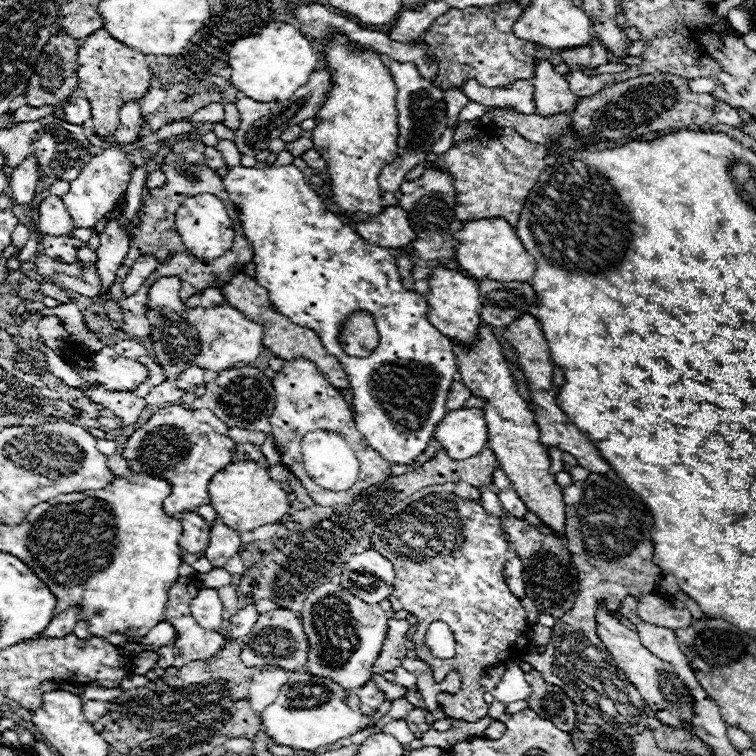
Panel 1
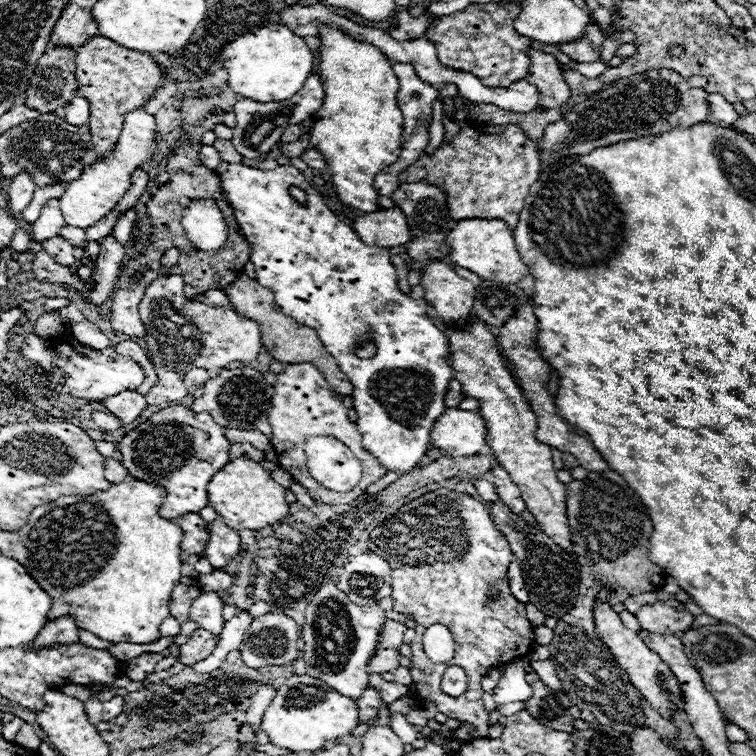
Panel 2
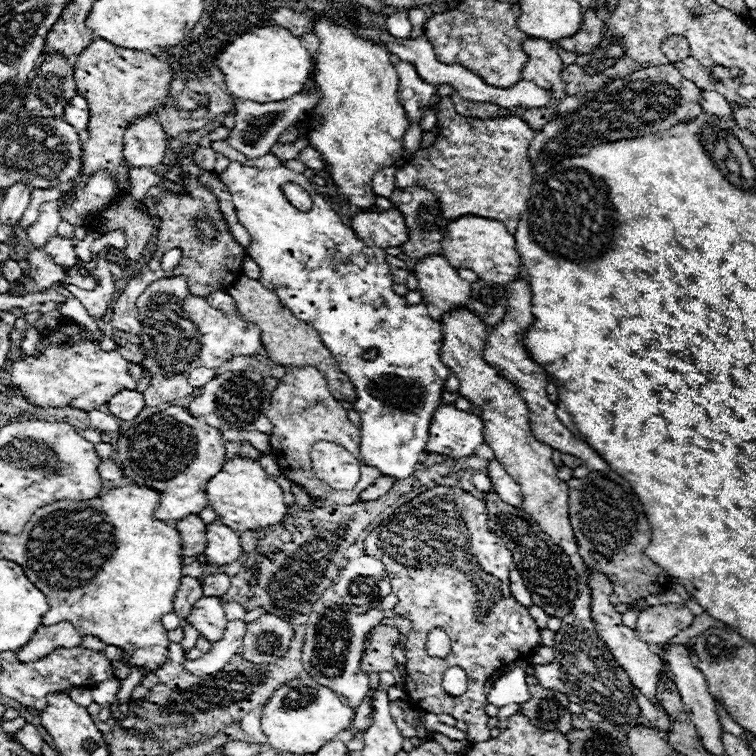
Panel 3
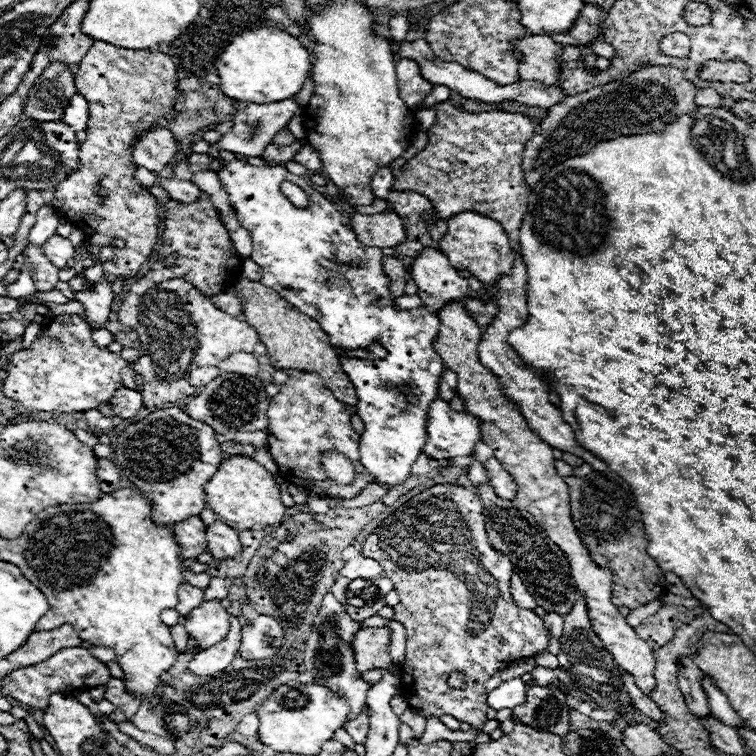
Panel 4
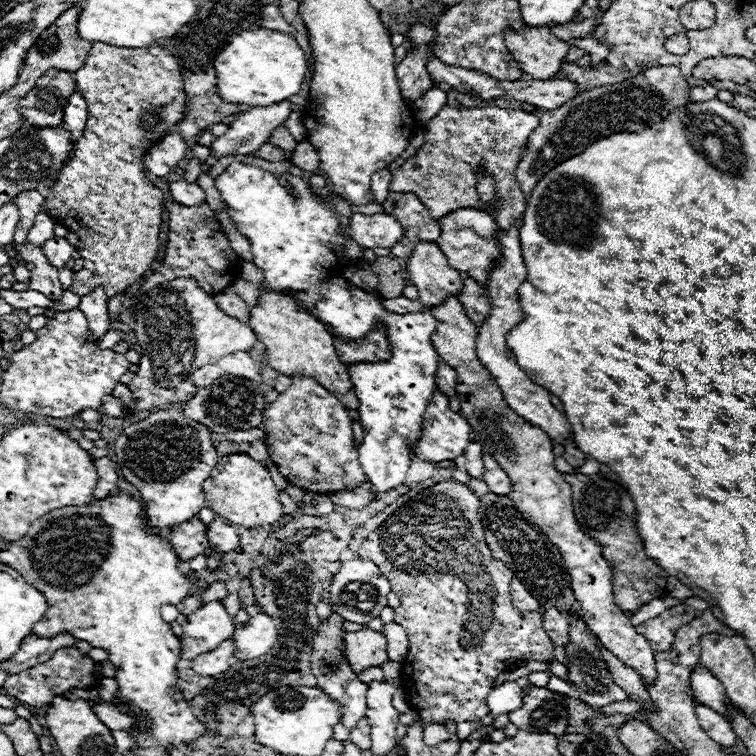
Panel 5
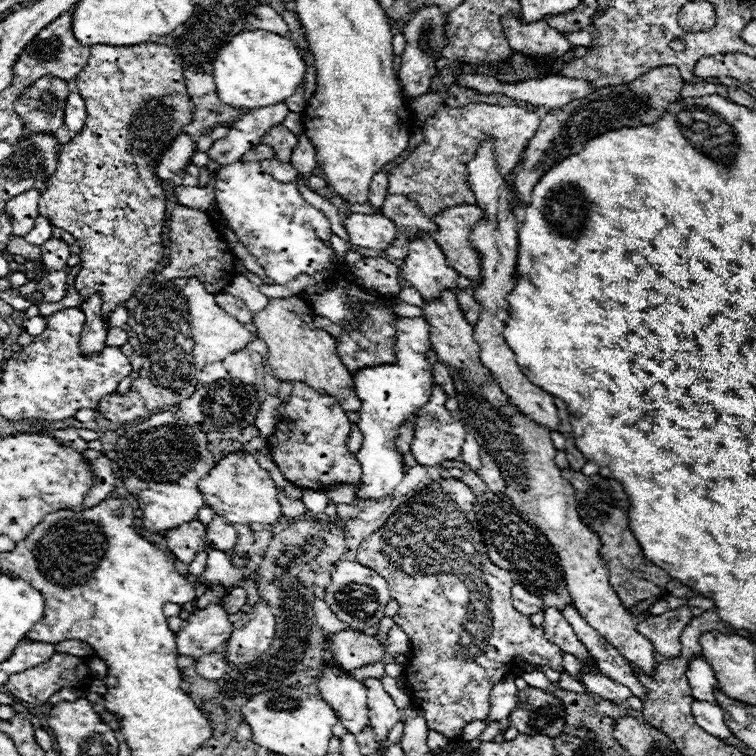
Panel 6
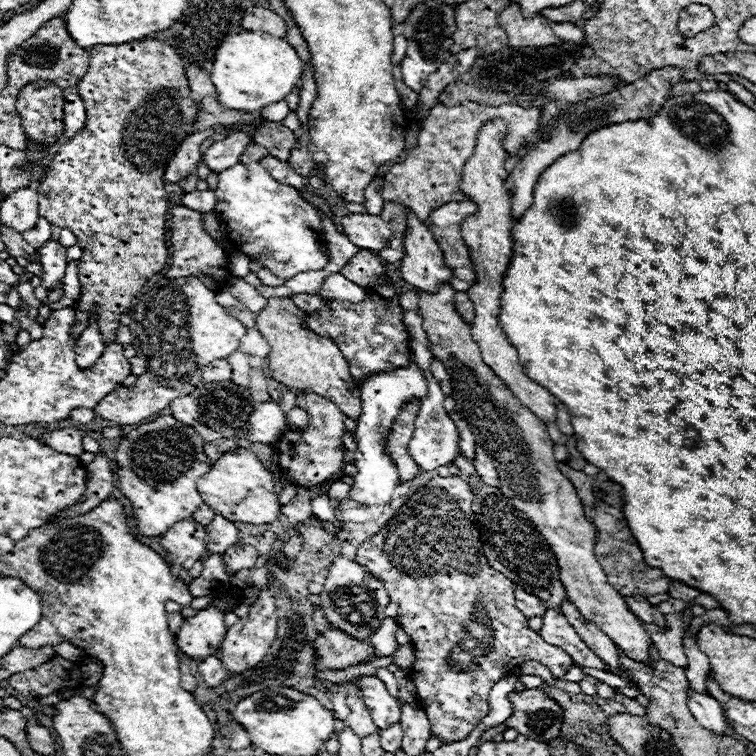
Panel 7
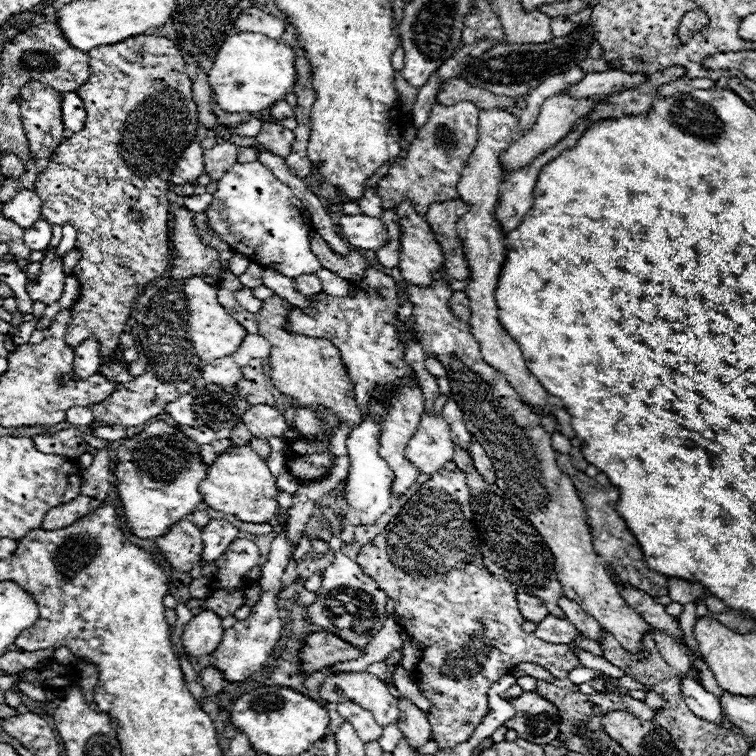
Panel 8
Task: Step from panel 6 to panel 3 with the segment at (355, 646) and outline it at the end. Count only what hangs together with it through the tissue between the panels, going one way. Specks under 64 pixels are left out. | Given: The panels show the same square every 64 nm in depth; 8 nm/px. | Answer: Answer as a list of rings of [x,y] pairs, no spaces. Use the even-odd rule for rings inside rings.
[[[380,624],[370,632],[368,648],[362,658],[362,670],[364,672],[390,672],[396,666],[396,660],[392,656],[394,646],[400,642],[402,632],[396,626]]]

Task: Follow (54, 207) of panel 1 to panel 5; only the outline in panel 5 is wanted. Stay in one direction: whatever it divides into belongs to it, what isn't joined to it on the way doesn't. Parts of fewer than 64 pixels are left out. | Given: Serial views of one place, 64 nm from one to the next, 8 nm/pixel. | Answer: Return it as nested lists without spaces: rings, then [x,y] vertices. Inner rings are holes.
[[[38,212],[38,218],[34,220],[34,226],[28,232],[28,242],[34,246],[42,246],[46,240],[50,240],[54,236],[54,218],[50,218],[50,214],[46,212]]]

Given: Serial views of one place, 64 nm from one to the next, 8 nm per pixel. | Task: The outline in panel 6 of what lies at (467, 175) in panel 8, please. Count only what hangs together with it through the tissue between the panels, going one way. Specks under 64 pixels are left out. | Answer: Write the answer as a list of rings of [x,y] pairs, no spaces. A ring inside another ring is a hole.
[[[482,142],[482,146],[478,148],[476,158],[468,164],[468,182],[470,182],[470,190],[476,196],[478,206],[484,210],[486,214],[486,222],[480,222],[470,234],[472,244],[478,248],[480,256],[482,256],[482,284],[476,286],[476,300],[482,304],[482,314],[480,320],[474,324],[474,338],[480,346],[480,360],[482,364],[492,372],[492,376],[496,378],[498,386],[502,388],[502,392],[510,398],[510,402],[528,418],[532,418],[534,422],[546,426],[548,430],[558,430],[560,418],[558,418],[558,410],[552,402],[552,394],[548,394],[546,390],[542,390],[540,386],[534,386],[520,370],[520,366],[516,364],[516,354],[508,348],[506,340],[504,340],[504,326],[508,320],[508,302],[506,296],[514,290],[516,286],[516,260],[518,260],[518,222],[514,220],[514,216],[510,214],[510,206],[508,206],[508,190],[504,184],[504,178],[496,172],[494,168],[494,160],[492,160],[492,144],[490,142]]]

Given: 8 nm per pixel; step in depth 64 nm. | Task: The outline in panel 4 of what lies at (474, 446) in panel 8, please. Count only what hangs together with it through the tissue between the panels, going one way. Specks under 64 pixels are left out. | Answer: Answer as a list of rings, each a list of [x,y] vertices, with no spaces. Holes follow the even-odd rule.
[[[490,458],[488,462],[484,462],[484,468],[486,468],[488,482],[490,482],[490,486],[494,488],[494,492],[496,492],[500,498],[514,500],[514,496],[516,496],[516,492],[518,492],[518,486],[516,486],[516,482],[512,480],[512,476],[502,468],[502,464],[500,464],[496,458]]]

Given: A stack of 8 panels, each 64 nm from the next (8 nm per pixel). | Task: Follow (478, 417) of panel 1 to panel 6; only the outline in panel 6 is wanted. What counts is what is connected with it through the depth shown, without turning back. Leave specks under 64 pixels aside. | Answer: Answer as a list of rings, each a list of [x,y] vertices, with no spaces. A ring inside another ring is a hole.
[[[434,384],[430,400],[418,412],[414,440],[410,444],[410,450],[416,458],[416,462],[422,466],[436,466],[436,464],[442,464],[446,460],[456,460],[462,452],[466,430],[464,430],[464,424],[460,420],[456,420],[450,410],[446,410],[446,400],[448,400],[448,396],[444,394],[444,390]]]

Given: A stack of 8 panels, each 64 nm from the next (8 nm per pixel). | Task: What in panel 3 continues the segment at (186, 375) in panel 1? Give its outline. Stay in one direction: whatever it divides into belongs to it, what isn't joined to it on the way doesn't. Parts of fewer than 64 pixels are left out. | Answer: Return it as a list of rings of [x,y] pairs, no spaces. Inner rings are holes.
[[[200,366],[200,368],[194,368],[194,370],[188,374],[188,382],[190,382],[190,386],[202,388],[202,386],[204,386],[206,382],[210,382],[214,376],[216,376],[216,374],[214,374],[214,370]]]

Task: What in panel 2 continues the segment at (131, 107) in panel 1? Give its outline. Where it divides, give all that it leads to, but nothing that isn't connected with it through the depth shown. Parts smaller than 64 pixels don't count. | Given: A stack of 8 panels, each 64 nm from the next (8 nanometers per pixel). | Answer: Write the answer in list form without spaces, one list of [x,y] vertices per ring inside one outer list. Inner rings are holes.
[[[142,108],[128,112],[124,116],[122,136],[116,142],[116,146],[112,150],[112,156],[96,160],[94,164],[90,164],[88,168],[82,170],[78,180],[68,184],[64,196],[60,198],[64,220],[70,226],[88,228],[88,226],[94,226],[100,218],[104,218],[118,204],[118,200],[126,194],[126,190],[130,188],[132,172],[142,162],[152,158],[154,146],[156,146],[156,122],[154,122],[154,116],[146,114]]]

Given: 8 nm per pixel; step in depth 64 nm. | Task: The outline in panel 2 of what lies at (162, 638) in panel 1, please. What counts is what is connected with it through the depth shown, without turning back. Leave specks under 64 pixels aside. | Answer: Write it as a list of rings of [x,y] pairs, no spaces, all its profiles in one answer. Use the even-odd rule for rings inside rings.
[[[168,616],[164,622],[162,622],[162,626],[160,626],[160,634],[166,638],[166,636],[178,636],[180,634],[180,626],[178,626],[178,622],[172,618],[172,616]]]

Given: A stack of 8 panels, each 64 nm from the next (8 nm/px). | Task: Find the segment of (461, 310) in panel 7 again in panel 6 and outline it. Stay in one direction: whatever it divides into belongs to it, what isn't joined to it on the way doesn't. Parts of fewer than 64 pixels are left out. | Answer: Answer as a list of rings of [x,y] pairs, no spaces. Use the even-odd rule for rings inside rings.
[[[474,286],[456,290],[456,298],[458,298],[458,304],[460,304],[460,308],[462,308],[466,320],[468,320],[470,324],[476,324],[478,318],[480,318],[480,304],[478,304],[476,298],[474,298]]]

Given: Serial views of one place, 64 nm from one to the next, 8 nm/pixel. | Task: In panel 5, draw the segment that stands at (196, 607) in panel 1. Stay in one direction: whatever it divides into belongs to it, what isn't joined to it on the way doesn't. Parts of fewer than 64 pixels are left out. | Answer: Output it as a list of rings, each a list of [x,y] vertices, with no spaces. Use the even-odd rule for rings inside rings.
[[[208,602],[200,610],[186,616],[182,624],[182,660],[194,660],[198,654],[214,650],[218,644],[228,640],[234,632],[232,618],[228,616],[222,602]]]

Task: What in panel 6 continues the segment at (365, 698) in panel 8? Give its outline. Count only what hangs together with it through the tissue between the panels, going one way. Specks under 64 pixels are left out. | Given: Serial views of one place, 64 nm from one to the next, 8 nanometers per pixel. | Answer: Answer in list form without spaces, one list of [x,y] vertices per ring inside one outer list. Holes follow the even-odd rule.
[[[370,678],[364,682],[367,688],[367,706],[369,708],[369,720],[374,738],[378,738],[380,746],[384,748],[384,740],[388,732],[394,728],[396,722],[400,722],[402,712],[394,706],[394,700],[390,694],[382,688],[382,682],[376,678]]]

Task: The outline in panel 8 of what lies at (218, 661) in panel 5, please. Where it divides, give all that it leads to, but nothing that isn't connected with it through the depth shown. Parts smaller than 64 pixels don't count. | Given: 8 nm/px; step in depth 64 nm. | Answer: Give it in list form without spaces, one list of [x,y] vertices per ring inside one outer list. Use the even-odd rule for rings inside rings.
[[[204,666],[200,672],[200,678],[202,678],[202,686],[204,686],[206,696],[214,696],[226,686],[222,672],[216,666]]]

